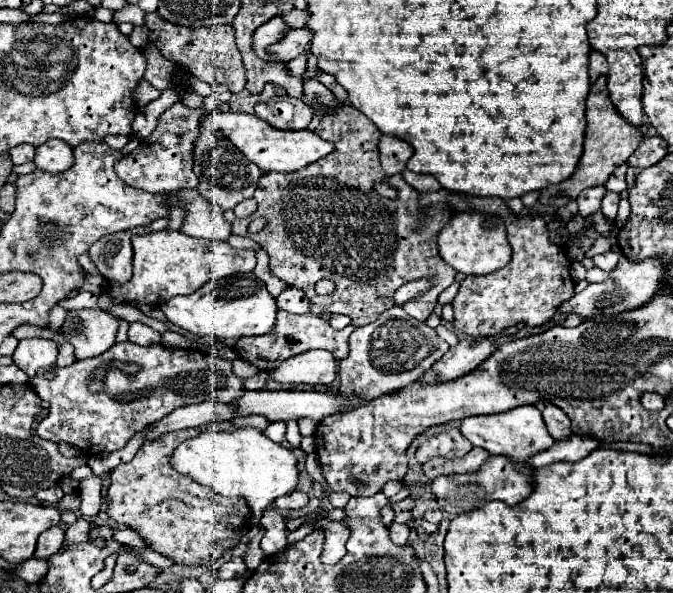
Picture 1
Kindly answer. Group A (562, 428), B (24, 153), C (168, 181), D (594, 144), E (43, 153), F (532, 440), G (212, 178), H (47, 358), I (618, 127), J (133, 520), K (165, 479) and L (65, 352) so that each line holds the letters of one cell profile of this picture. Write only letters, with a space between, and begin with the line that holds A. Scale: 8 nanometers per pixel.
A
B
C
D I
E
F
G
H
J K
L

